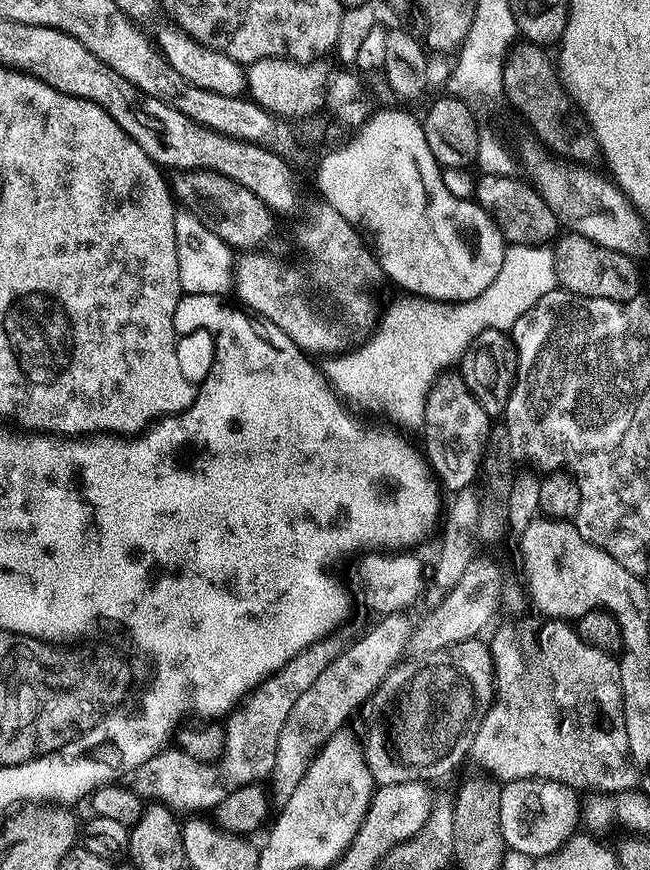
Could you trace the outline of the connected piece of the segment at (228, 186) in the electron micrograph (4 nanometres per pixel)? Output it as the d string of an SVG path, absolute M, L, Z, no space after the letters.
M208 168L180 170L173 176L176 177L171 177L170 187L179 207L195 214L210 231L218 234L218 238L222 238L222 242L226 242L229 248L233 250L252 250L263 245L260 243L271 234L272 219L274 219L272 209L265 206L262 198L258 198L258 194L250 194L250 190L246 190L246 186L242 186L218 172L212 172Z

